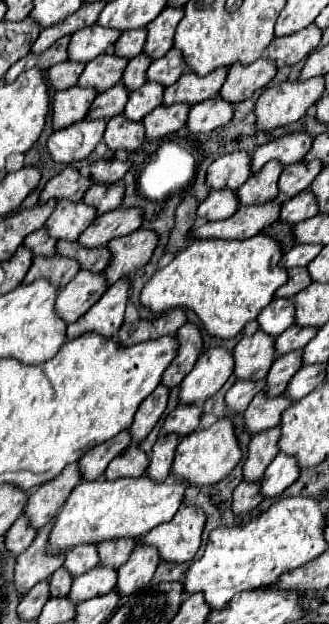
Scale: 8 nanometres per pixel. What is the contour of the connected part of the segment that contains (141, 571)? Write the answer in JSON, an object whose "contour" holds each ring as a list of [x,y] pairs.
{"contour":[[[136,545],[130,559],[118,569],[116,587],[118,587],[120,595],[126,597],[138,589],[144,589],[152,581],[158,563],[160,563],[158,549],[154,549],[150,545]]]}

